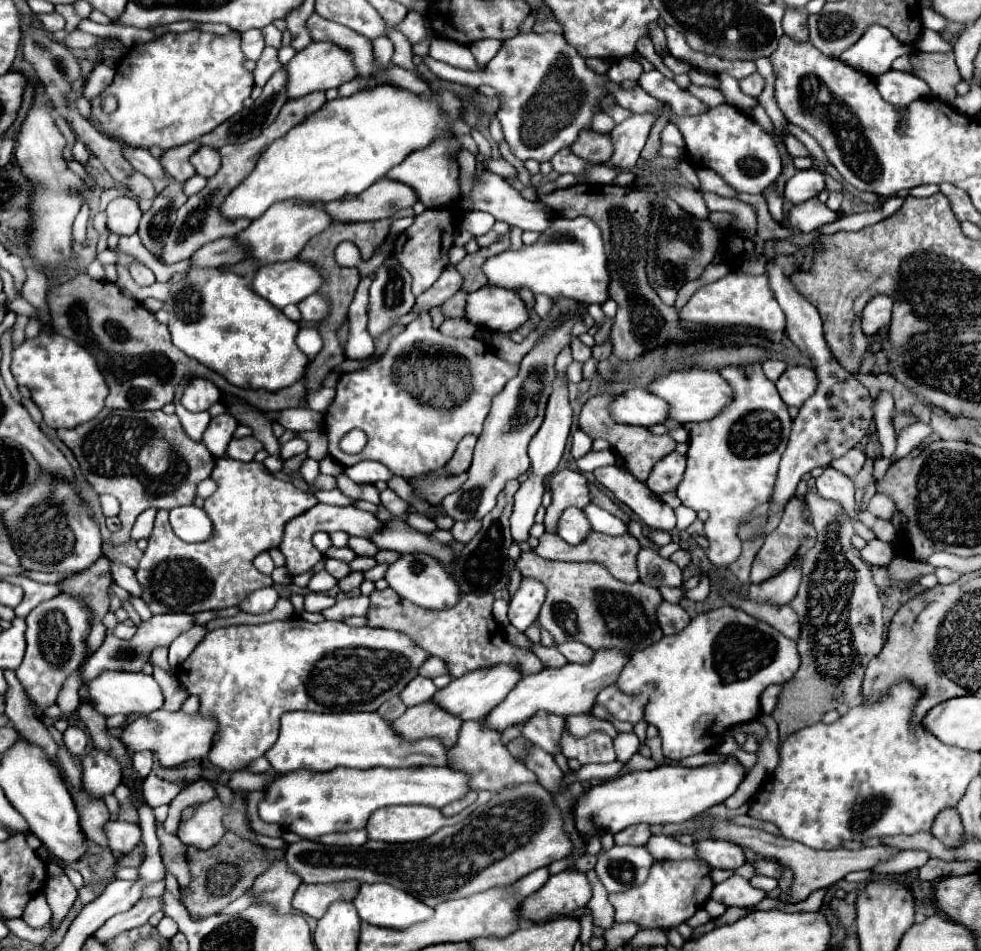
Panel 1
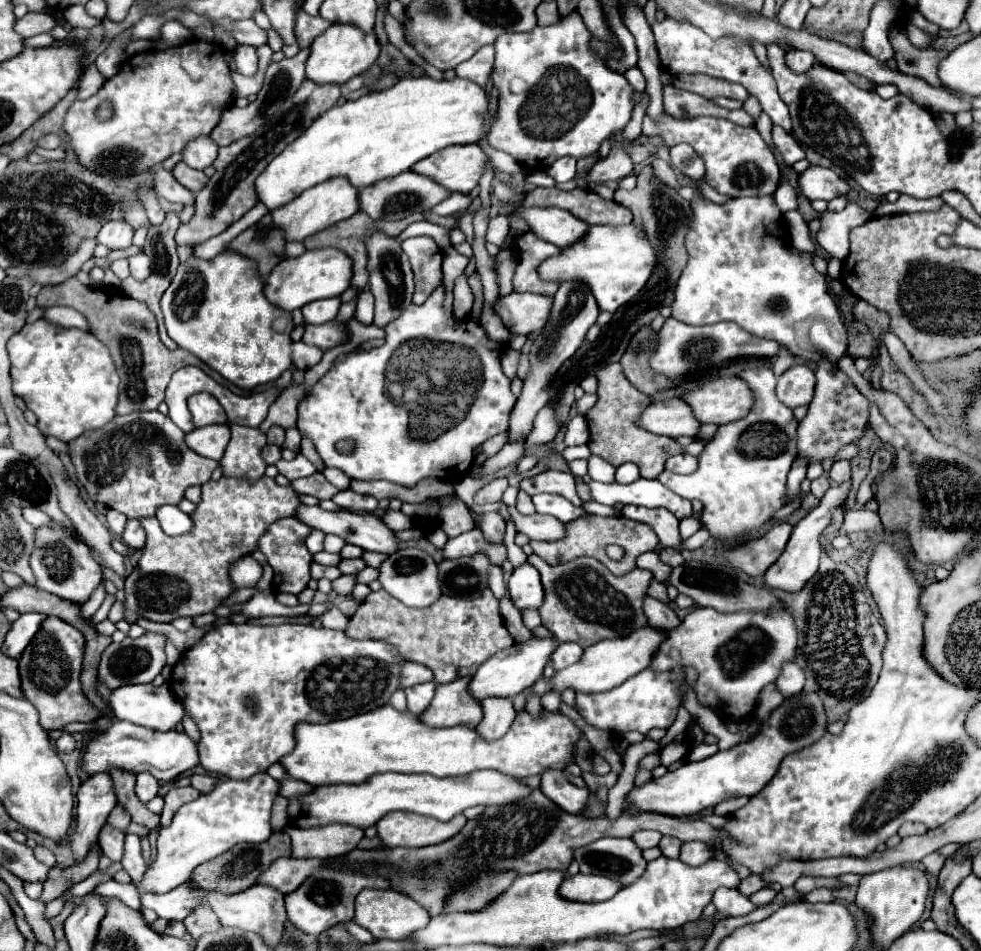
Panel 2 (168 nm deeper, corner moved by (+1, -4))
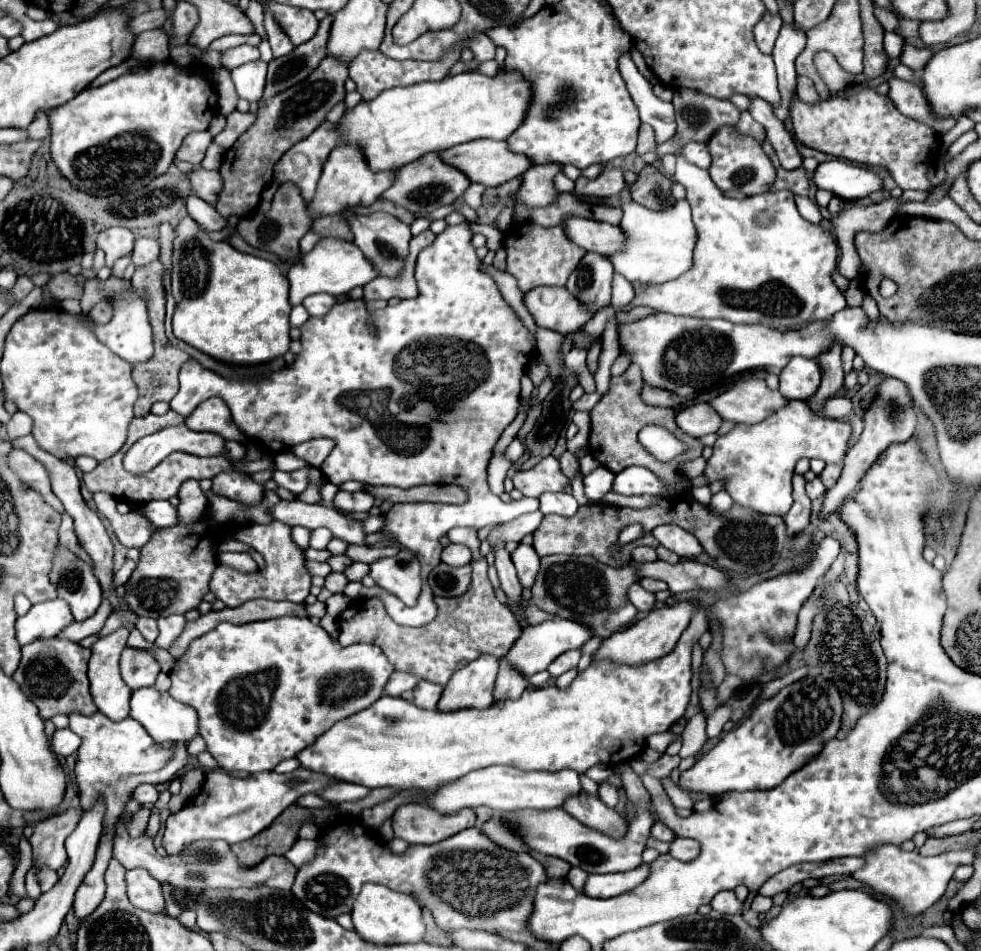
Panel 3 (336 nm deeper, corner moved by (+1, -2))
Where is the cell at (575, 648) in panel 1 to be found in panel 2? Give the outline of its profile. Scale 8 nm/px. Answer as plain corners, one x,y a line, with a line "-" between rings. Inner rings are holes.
560,643
556,647
556,651
552,653
552,665
554,669
564,669
572,663
578,663
580,657
582,657
582,647
576,645
576,643

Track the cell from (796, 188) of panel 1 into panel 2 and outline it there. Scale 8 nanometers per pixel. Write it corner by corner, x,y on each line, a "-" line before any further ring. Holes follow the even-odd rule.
810,165
804,173
800,173
800,177
798,177
798,189
810,201
814,201
814,199
830,201
834,197
846,195
850,187
832,169

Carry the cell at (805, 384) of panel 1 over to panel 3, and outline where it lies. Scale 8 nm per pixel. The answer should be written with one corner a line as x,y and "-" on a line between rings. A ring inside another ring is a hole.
792,357
780,373
780,393
786,399
808,399
820,385
820,367
814,359

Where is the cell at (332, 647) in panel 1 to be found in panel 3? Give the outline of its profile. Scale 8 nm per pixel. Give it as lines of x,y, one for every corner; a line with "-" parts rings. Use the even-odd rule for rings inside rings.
278,617
278,619
268,619
268,621
254,621
254,623
244,623
244,625
230,625
230,623
220,623
216,629
208,631
206,635
194,639
186,653
182,657
176,659
176,665
170,671
170,689
168,693
178,699
180,703
186,703
190,707
194,707
198,711
200,717
200,735
204,737
208,751
212,753
212,757
218,761
218,765
228,771
228,773
258,773
258,771
272,771
280,761
296,757
302,749
306,749
308,745
312,745
316,741
316,737
320,737
322,733
326,733
334,723
370,707
374,701
378,701
382,697
382,689
388,681
388,677
392,675
394,667
388,661
388,657
382,653
380,647
376,645
366,645
366,643
358,643
358,645
350,645
350,647
340,647
338,641
334,641
320,625
314,625
308,617

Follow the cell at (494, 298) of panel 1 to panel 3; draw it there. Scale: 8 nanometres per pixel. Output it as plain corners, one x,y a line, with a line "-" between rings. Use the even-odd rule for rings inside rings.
538,287
526,293
524,301
536,325
562,335
582,329
586,321
594,317
588,305
570,295
566,287

